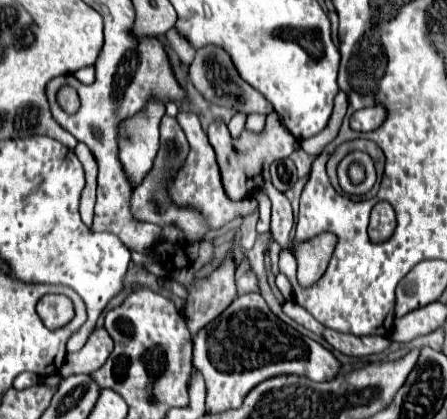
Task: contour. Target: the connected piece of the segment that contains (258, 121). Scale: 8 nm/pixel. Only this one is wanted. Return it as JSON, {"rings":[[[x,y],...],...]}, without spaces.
{"rings":[[[247,115],[247,121],[245,121],[245,129],[251,131],[251,133],[261,133],[265,127],[265,115]]]}

